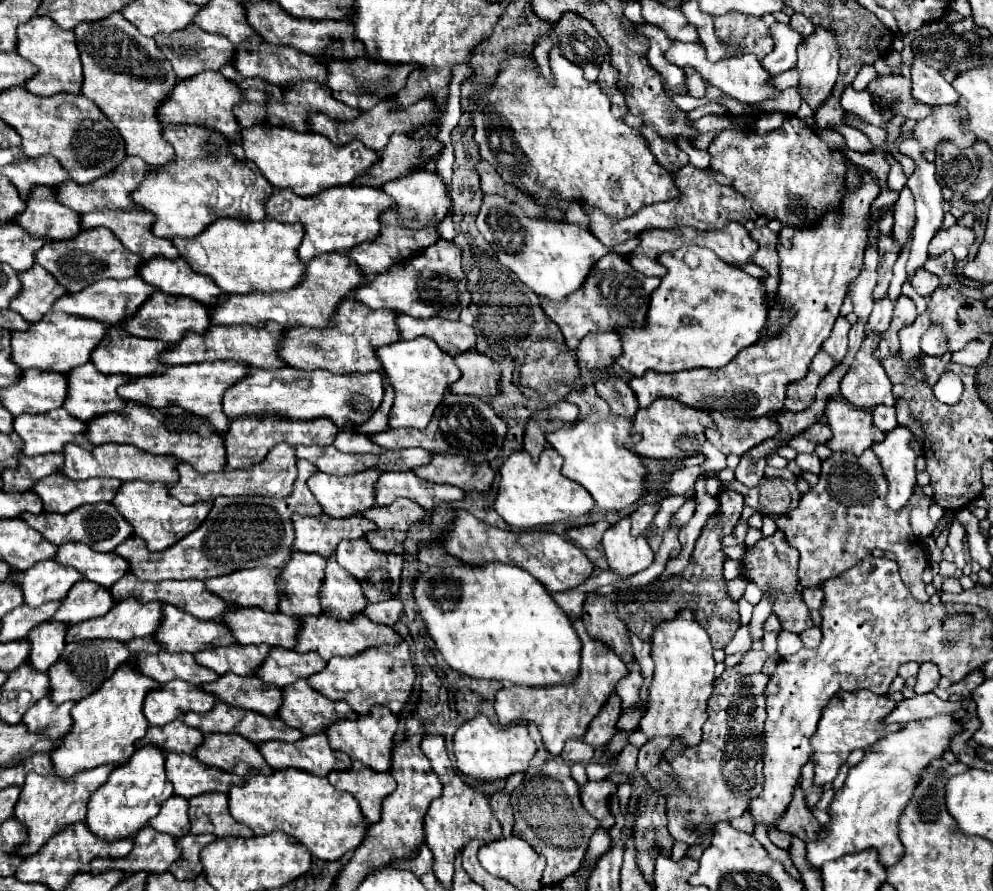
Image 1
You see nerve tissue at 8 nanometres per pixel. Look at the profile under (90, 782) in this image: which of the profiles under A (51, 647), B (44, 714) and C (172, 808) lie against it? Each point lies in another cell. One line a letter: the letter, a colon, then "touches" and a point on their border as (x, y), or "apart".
A: apart
B: apart
C: apart

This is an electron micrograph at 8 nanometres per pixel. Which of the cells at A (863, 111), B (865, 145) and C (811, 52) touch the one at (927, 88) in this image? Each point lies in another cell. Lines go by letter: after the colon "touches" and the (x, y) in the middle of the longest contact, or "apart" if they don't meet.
A: apart
B: apart
C: apart

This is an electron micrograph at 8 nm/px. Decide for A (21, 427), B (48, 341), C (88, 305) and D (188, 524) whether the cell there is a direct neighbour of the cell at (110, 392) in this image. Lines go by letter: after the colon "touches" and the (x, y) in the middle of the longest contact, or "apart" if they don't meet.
A: touches (74, 415)
B: touches (77, 366)
C: apart
D: apart

